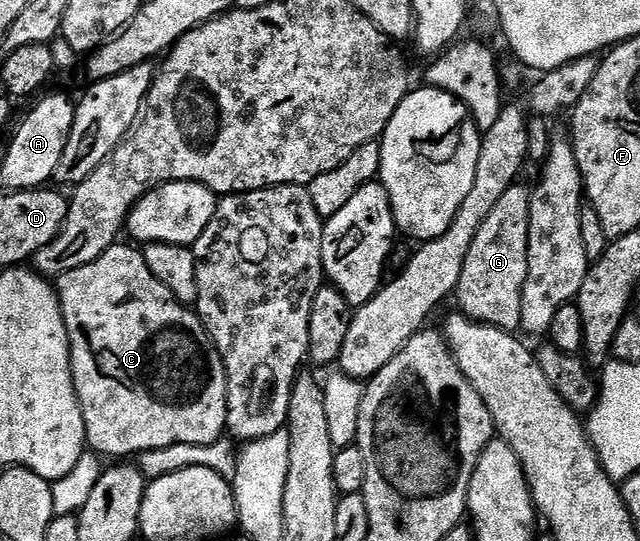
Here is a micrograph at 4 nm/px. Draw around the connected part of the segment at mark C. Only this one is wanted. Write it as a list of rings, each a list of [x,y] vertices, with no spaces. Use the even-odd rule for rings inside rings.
[[[118,242],[102,256],[95,258],[95,262],[91,262],[87,266],[79,266],[79,270],[71,270],[67,274],[56,277],[55,280],[57,296],[61,300],[63,322],[67,326],[69,361],[73,371],[73,385],[77,391],[85,423],[85,439],[88,447],[94,453],[105,458],[108,456],[133,458],[142,452],[175,446],[177,443],[207,446],[222,439],[227,432],[225,427],[227,422],[227,370],[223,366],[223,358],[219,354],[215,342],[207,334],[196,311],[188,304],[179,303],[175,294],[171,294],[171,290],[167,290],[167,286],[163,286],[163,282],[159,282],[159,278],[155,278],[155,274],[151,274],[145,261],[144,251],[138,250],[136,247],[133,248],[128,248],[124,242]]]

